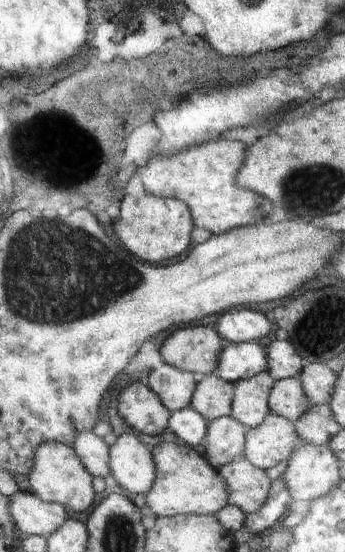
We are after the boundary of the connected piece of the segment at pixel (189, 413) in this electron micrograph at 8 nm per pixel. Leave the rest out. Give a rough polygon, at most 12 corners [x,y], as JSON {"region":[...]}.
{"region":[[193,408],[171,413],[168,428],[185,444],[201,444],[208,422]]}

